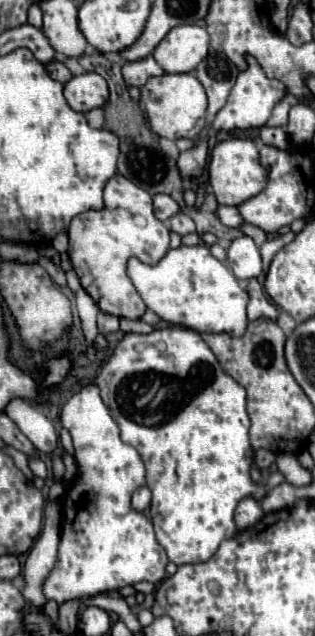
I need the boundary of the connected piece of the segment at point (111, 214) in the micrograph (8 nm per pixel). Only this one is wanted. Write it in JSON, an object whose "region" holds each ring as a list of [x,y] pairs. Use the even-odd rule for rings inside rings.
{"region":[[[120,173],[104,187],[104,205],[102,211],[80,213],[80,217],[72,219],[68,227],[68,237],[72,231],[70,261],[82,287],[100,311],[136,321],[146,313],[146,305],[126,273],[128,259],[136,257],[146,265],[156,265],[170,249],[170,229],[156,219],[152,195]]]}

